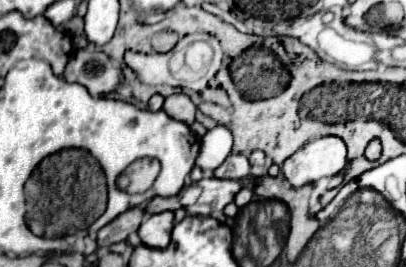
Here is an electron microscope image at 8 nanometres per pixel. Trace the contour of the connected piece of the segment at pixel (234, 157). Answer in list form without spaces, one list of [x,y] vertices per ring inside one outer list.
[[[230,154],[222,166],[214,170],[216,178],[232,178],[232,180],[242,180],[250,176],[250,162],[242,154]]]

